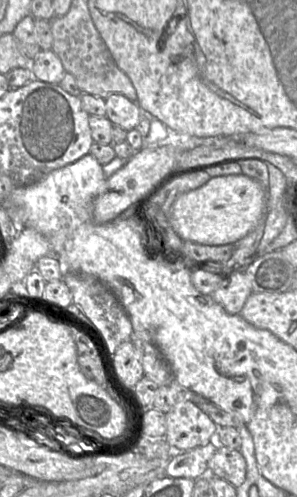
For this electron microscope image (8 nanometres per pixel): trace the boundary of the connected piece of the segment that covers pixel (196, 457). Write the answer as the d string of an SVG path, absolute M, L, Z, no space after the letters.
M212 441L205 446L173 455L166 466L166 476L197 480L200 477L209 475L208 462L218 448L219 444L216 441Z

